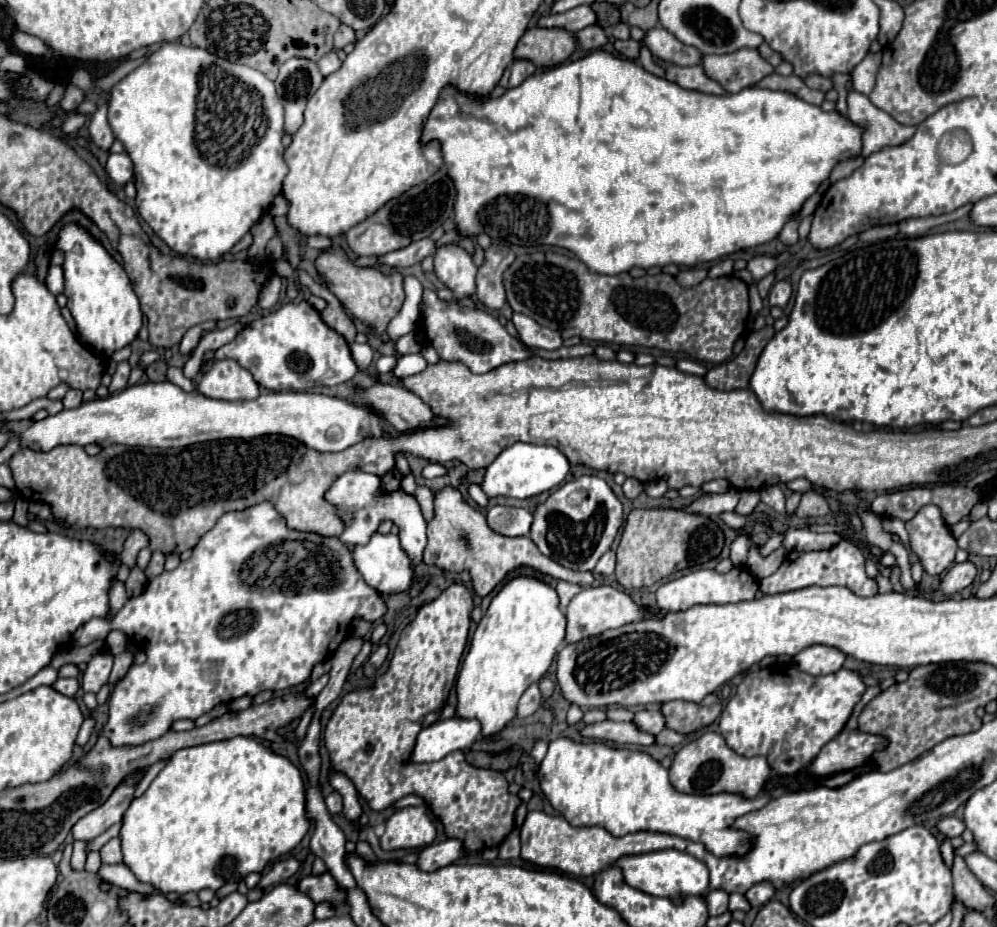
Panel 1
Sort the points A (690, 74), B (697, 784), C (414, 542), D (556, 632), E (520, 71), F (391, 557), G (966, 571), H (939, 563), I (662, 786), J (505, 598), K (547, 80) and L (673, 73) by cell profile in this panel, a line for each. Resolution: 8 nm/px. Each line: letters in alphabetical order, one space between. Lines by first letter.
A L
B
C
D J
E
F
G
H
I
K

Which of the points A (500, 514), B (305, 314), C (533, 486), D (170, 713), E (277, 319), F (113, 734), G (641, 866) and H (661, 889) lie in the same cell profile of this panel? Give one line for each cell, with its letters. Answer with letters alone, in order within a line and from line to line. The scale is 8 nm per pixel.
A
B E
C
D F
G H

